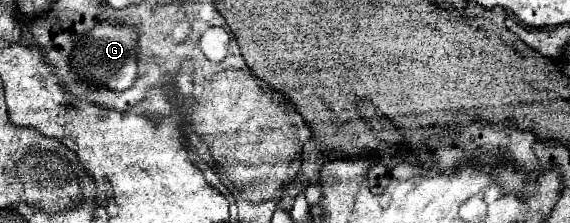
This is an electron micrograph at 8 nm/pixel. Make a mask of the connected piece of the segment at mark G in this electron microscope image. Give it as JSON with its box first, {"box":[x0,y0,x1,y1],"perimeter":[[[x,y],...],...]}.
{"box":[73,22,137,90],"perimeter":[[[99,22],[77,46],[73,56],[73,68],[81,78],[97,80],[113,90],[127,90],[137,78],[137,58],[135,58],[137,32],[127,26],[115,26],[109,22]]]}

